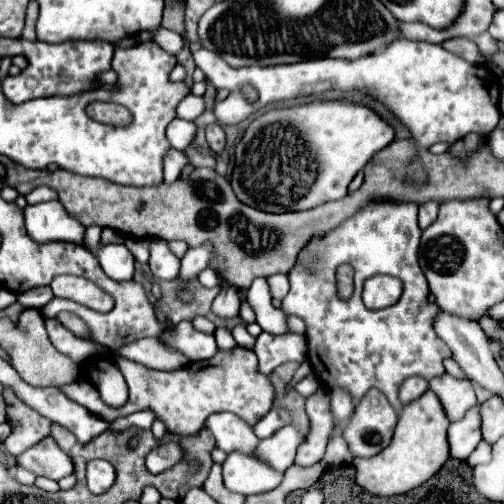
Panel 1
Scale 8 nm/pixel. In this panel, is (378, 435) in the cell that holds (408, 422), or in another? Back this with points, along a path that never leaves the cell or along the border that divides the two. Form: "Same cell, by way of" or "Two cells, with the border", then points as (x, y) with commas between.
Two cells, with the border (354, 457), (368, 458), (376, 456), (383, 448), (386, 448), (393, 439), (398, 422), (398, 414)

